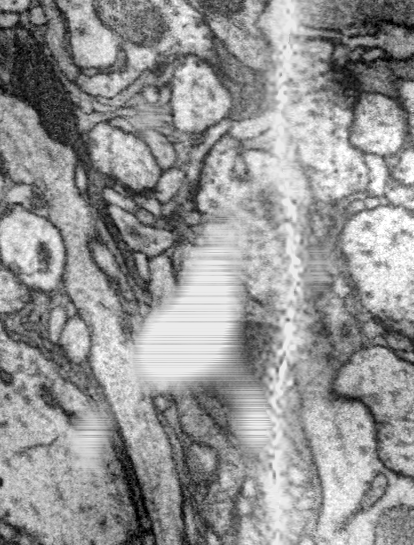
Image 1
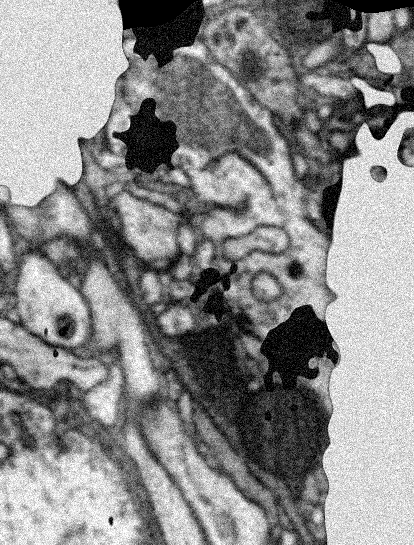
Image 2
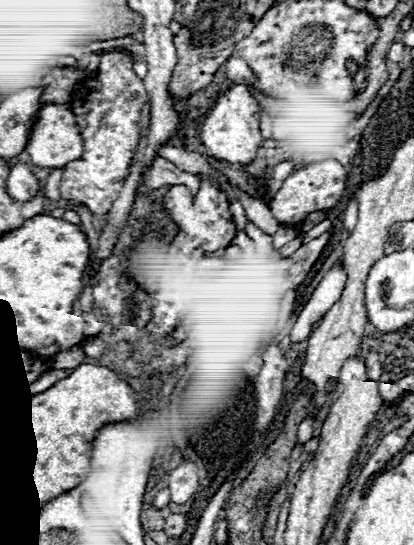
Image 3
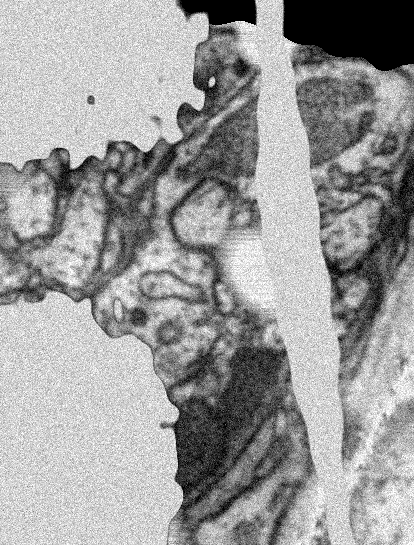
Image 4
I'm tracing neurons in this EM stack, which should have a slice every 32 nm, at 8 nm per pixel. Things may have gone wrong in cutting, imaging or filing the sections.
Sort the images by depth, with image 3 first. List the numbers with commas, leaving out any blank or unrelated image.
3, 1, 4, 2

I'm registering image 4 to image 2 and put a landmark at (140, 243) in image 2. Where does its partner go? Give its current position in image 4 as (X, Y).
(360, 246)

